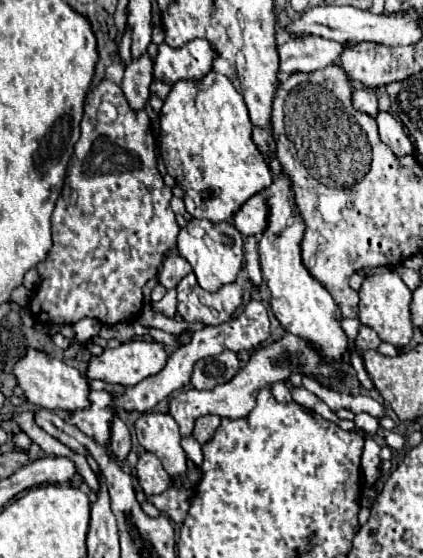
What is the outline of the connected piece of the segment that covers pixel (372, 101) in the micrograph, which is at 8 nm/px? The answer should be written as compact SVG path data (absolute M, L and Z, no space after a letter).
M358 87L354 89L354 95L352 95L352 101L354 101L354 107L362 113L368 113L372 117L378 115L378 97L372 89L366 89L366 87Z

